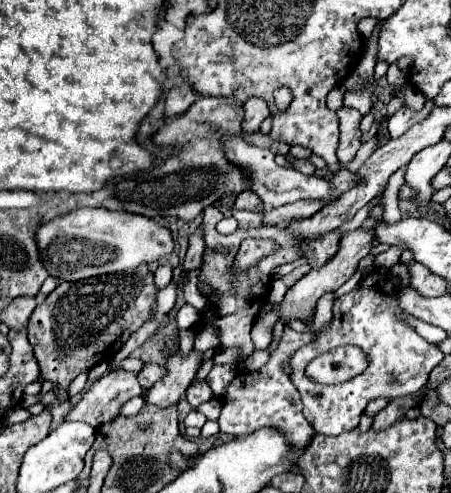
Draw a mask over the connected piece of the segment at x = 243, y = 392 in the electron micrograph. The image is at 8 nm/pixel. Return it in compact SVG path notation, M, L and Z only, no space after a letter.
M285 326L277 348L271 350L271 360L265 366L261 366L255 372L249 372L249 370L237 372L233 382L223 392L221 416L219 416L219 426L221 426L223 434L237 438L237 436L251 434L259 428L277 428L285 434L285 438L293 450L305 450L311 444L315 430L303 418L303 412L301 412L303 406L299 402L299 392L291 384L290 376L285 374L283 364L287 362L287 358L291 358L295 354L297 348L311 344L315 338L317 338L315 332L295 332L289 326Z

